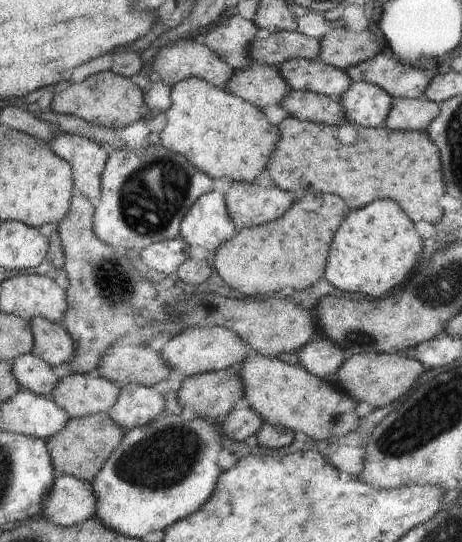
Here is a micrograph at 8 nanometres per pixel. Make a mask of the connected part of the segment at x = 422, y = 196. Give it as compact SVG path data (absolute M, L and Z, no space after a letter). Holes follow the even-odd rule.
M290 116L285 117L280 124L276 126L279 141L277 142L273 155L269 158L269 162L265 166L269 172L270 178L276 183L276 187L282 188L282 190L298 190L298 184L300 184L300 188L302 188L302 190L314 190L314 192L338 194L338 196L346 202L346 206L348 206L350 210L354 210L354 208L362 208L362 206L370 204L372 200L388 198L388 200L394 200L394 202L396 202L396 204L398 204L398 206L406 212L406 216L408 216L412 222L418 222L418 218L420 218L420 220L424 220L424 222L430 222L430 224L435 225L442 218L443 214L442 210L440 210L440 206L438 205L438 200L440 200L440 197L445 194L445 184L443 183L442 173L440 170L441 164L438 162L438 149L434 146L434 144L432 144L432 142L430 142L430 139L425 135L425 133L422 131L409 131L408 129L405 131L391 131L388 130L384 124L374 128L364 128L363 126L350 122L347 122L346 124L340 128L340 125L318 124L312 121L301 121ZM346 124L348 124L348 130L352 130L350 134L354 134L354 138L352 138L352 140L348 140L348 142L342 142L338 134L346 130Z

